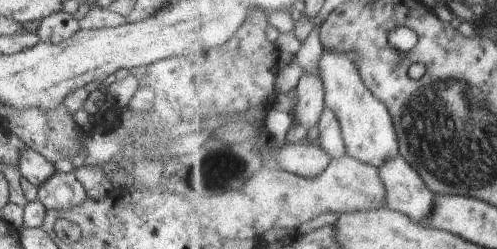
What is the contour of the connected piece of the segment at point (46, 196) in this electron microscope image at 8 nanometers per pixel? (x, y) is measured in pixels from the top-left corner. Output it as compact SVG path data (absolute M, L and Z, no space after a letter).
M55 172L37 186L37 200L45 210L68 210L85 200L86 193L73 172Z

